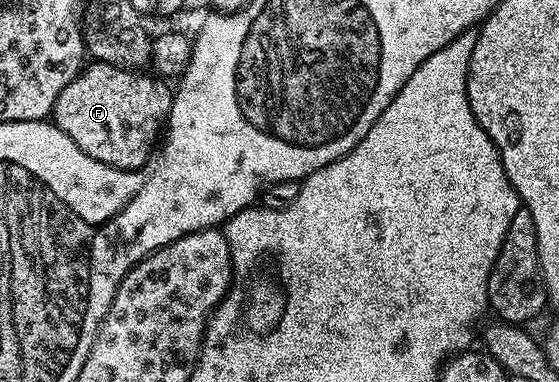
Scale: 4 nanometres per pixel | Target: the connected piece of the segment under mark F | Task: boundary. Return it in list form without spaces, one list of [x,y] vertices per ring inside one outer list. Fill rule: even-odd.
[[[89,62],[79,77],[60,94],[54,105],[51,118],[94,161],[116,167],[119,171],[138,171],[152,158],[165,130],[168,114],[172,111],[173,88],[167,87],[160,77],[151,79],[148,73],[137,73],[127,67],[115,67],[109,63]]]

